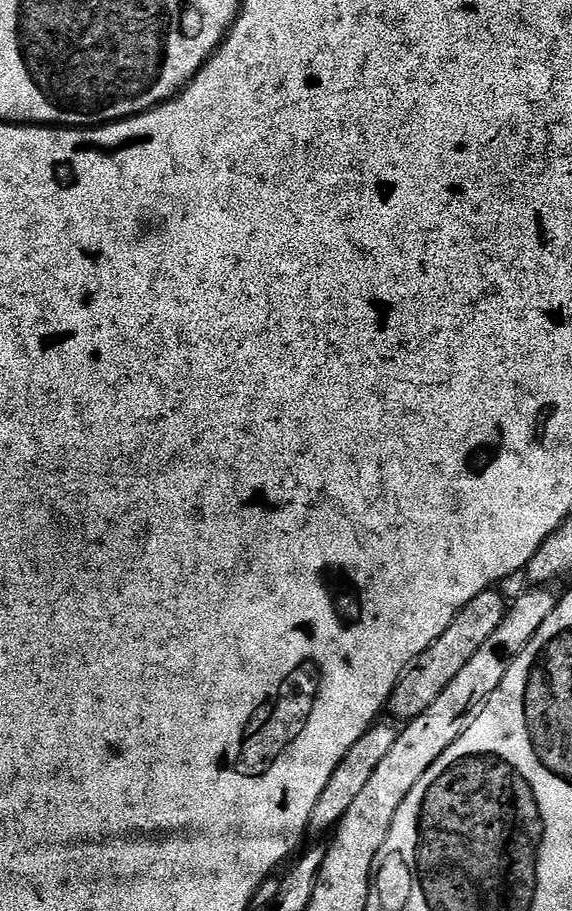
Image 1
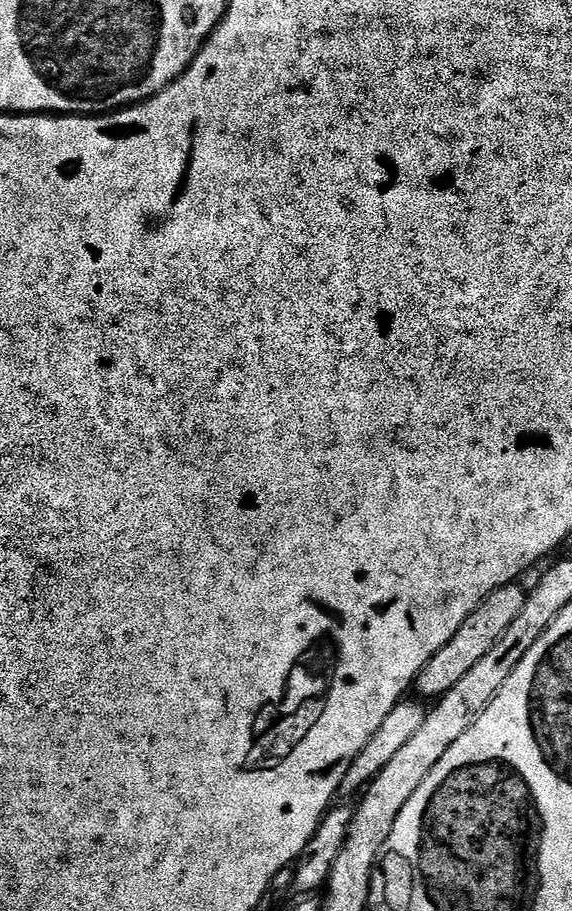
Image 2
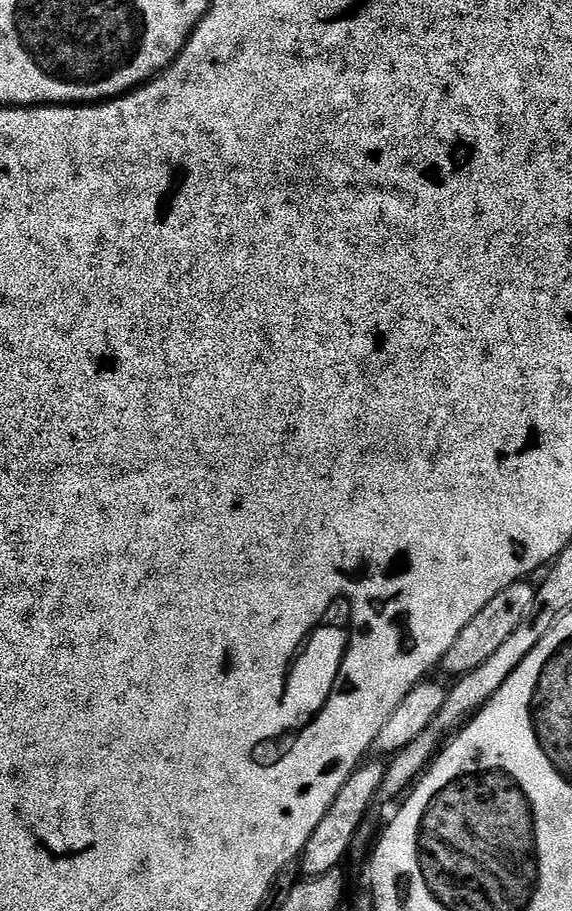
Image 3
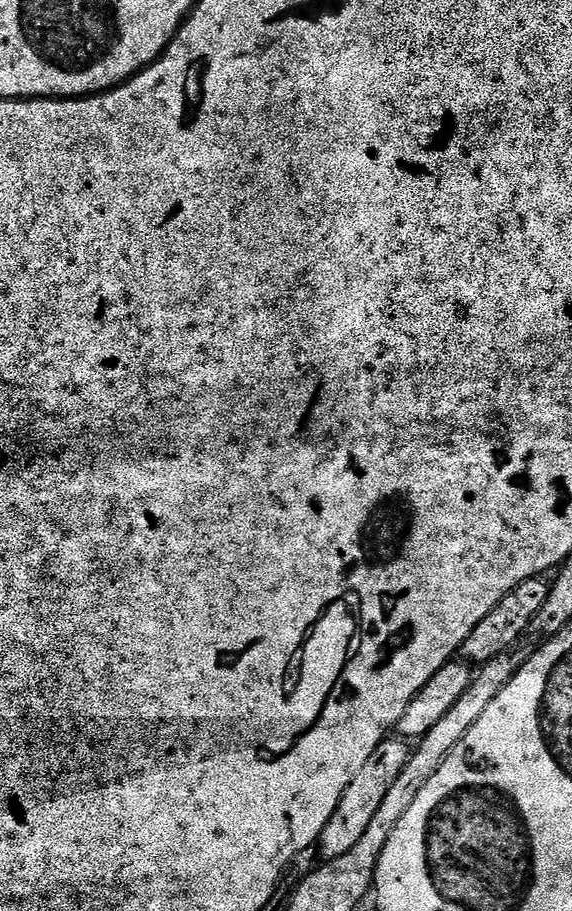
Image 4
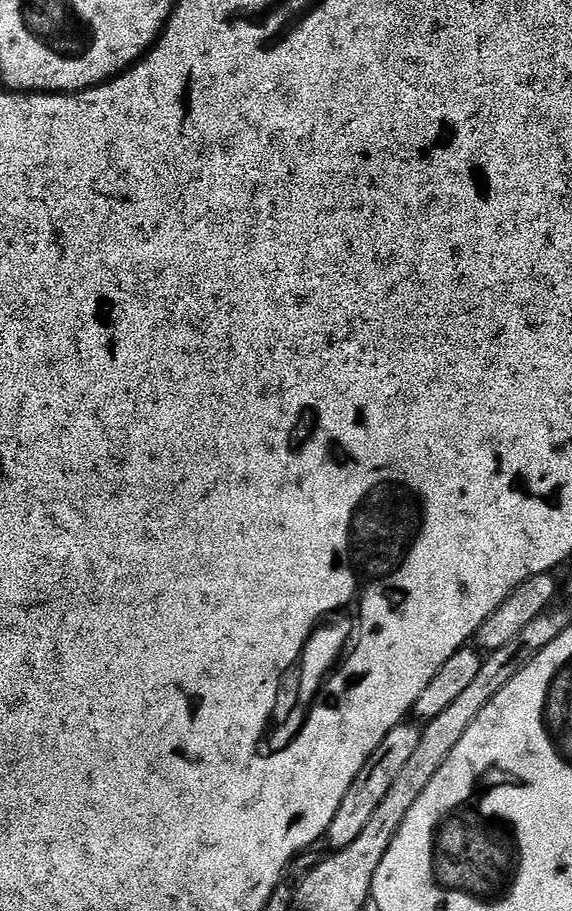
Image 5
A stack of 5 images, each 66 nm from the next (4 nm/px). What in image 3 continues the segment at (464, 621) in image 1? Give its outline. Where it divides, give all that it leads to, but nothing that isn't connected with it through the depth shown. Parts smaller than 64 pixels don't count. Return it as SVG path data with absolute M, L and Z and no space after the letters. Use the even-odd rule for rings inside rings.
M519 580L503 588L490 601L490 606L484 607L462 629L462 634L458 634L458 642L454 642L454 646L450 646L450 650L446 650L442 661L442 668L445 668L452 675L452 678L459 678L470 674L474 670L478 670L478 666L482 666L482 662L487 662L506 643L506 638L510 638L510 634L514 634L514 630L518 630L518 626L522 626L525 618L536 609L534 606L536 590L537 585L528 580Z

